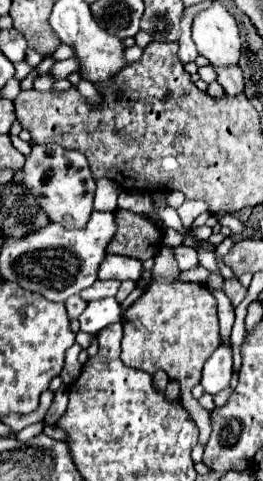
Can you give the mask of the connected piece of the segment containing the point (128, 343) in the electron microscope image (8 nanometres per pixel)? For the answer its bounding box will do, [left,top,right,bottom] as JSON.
[122,246,220,444]

